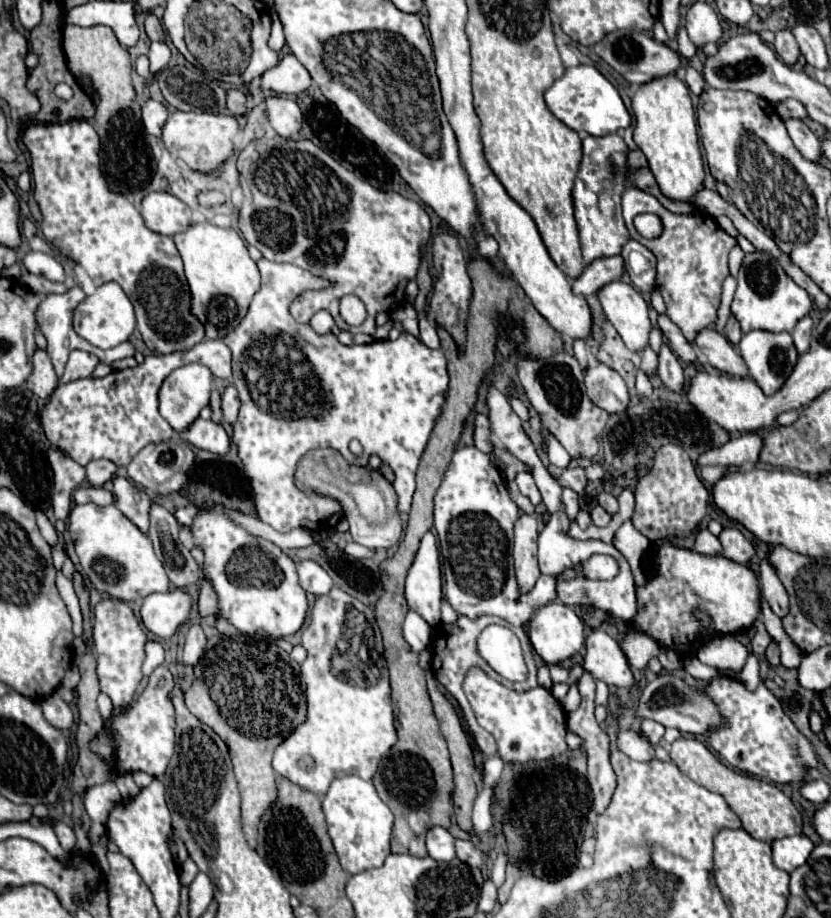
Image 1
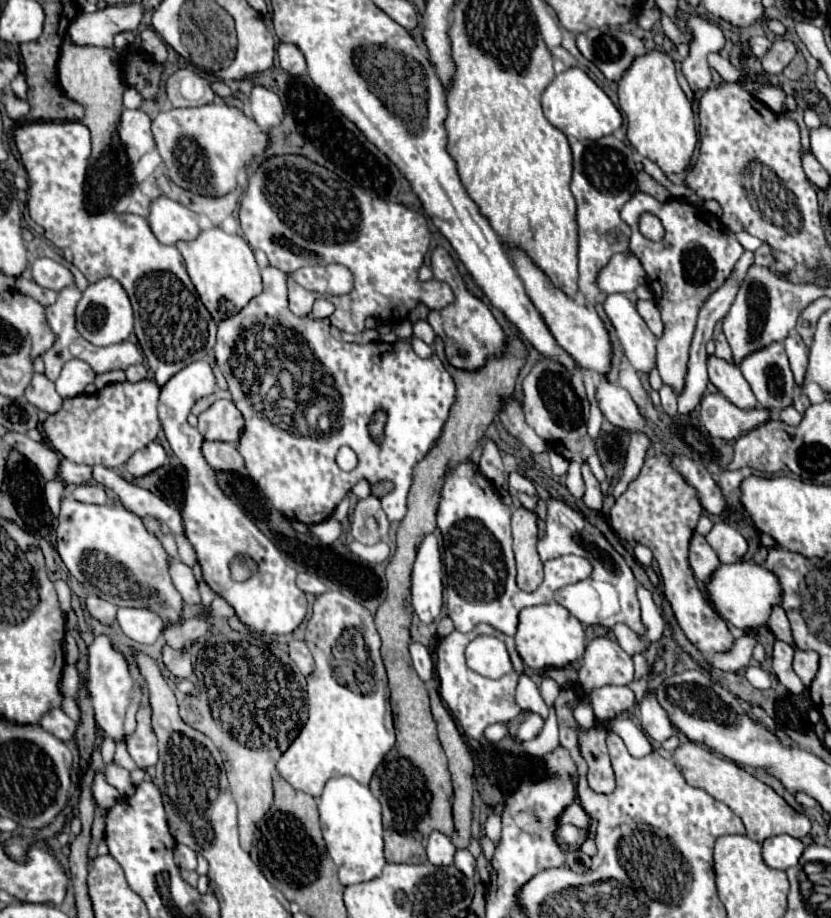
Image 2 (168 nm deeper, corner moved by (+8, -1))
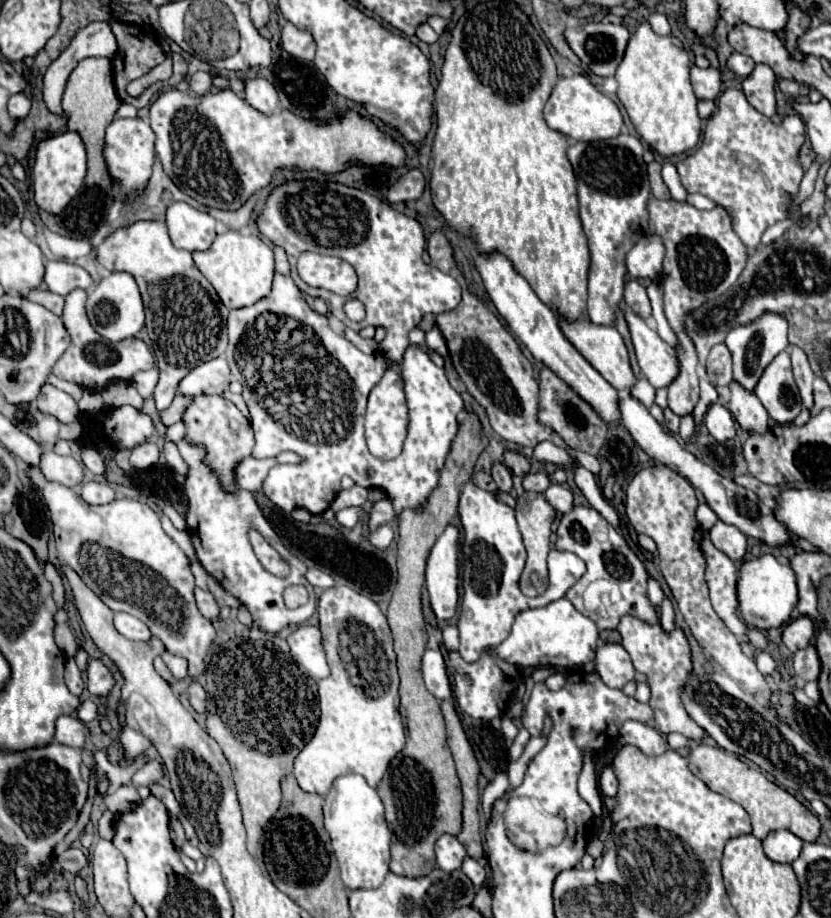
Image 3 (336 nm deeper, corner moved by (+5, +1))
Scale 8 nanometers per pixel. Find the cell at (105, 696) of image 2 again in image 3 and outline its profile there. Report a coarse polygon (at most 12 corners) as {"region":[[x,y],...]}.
{"region":[[89,660],[87,690],[107,696],[115,680],[101,660]]}

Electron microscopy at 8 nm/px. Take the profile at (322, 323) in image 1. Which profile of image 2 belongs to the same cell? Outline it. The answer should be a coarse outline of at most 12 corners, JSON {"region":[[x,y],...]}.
{"region":[[318,298],[312,316],[330,316],[334,312],[328,300]]}

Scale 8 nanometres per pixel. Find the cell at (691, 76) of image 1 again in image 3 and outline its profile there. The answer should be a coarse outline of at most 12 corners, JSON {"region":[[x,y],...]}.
{"region":[[691,66],[691,84],[699,100],[721,94],[717,68]]}

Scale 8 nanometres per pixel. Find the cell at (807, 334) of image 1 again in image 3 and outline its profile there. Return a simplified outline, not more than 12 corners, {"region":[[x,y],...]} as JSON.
{"region":[[793,346],[795,382],[803,406],[813,406],[813,370],[805,350]]}

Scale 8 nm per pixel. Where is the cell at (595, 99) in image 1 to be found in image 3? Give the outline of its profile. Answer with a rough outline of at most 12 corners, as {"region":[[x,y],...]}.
{"region":[[583,74],[559,78],[549,128],[577,142],[619,136],[623,116]]}

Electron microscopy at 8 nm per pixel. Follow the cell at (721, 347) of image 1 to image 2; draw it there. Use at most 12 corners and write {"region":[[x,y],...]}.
{"region":[[708,356],[708,378],[738,408],[758,404],[734,362]]}

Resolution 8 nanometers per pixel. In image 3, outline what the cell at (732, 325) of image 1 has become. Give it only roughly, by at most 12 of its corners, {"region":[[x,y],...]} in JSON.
{"region":[[725,344],[711,348],[707,374],[713,386],[729,386],[731,352]]}

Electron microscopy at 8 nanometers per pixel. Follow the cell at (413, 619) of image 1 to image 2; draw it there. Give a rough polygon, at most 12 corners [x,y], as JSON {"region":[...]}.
{"region":[[410,640],[412,664],[422,680],[432,680],[432,658],[426,646]]}

